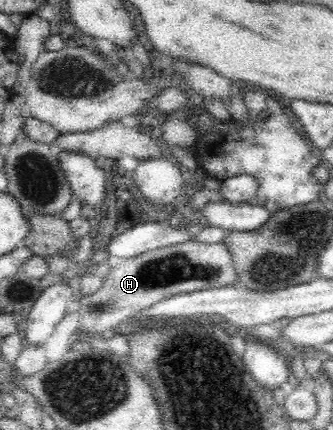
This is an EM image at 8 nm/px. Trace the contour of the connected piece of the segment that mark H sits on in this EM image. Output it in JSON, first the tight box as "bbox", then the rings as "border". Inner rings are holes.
{"bbox":[70,240,236,341],"border":[[[187,240],[170,247],[144,252],[130,259],[122,259],[114,269],[103,272],[103,284],[96,293],[78,298],[70,307],[79,317],[72,341],[85,339],[89,333],[96,337],[103,332],[111,334],[118,323],[126,322],[138,311],[147,309],[166,297],[194,290],[230,286],[236,279],[232,256],[222,242],[206,244]]]}

